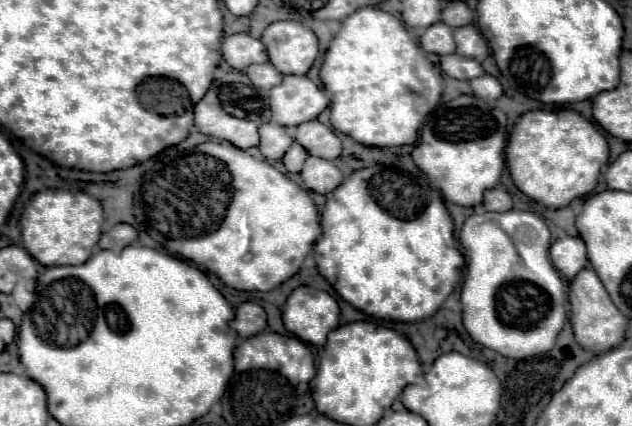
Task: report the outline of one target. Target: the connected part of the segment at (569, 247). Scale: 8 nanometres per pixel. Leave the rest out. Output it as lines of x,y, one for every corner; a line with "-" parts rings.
573,236
555,240
551,246
551,262
567,280
573,280
573,276
577,276
577,272
583,270
589,262
585,242

